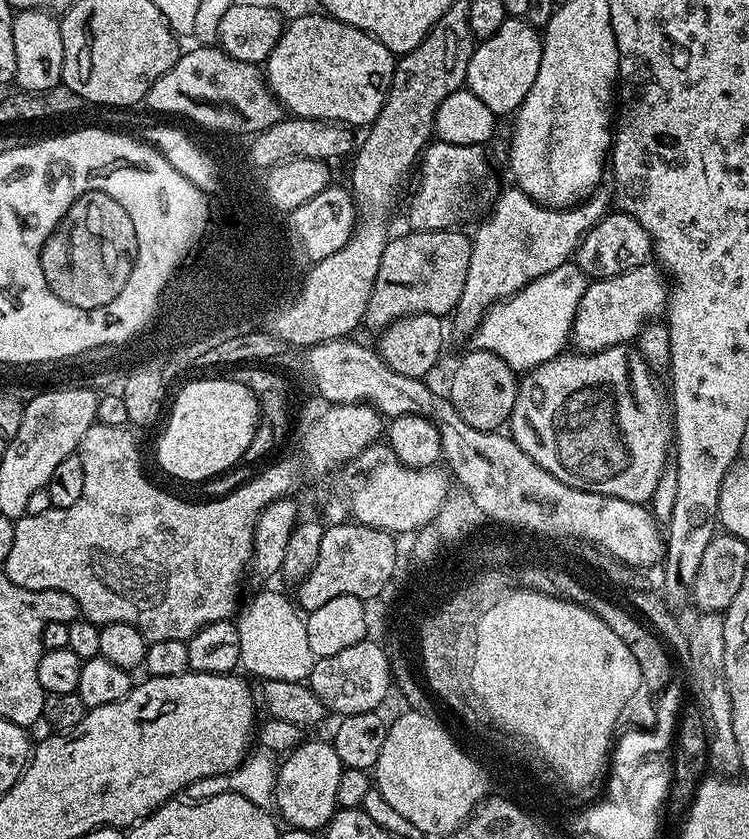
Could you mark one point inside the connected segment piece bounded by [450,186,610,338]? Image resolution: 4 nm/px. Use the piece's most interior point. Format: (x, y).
(522, 239)

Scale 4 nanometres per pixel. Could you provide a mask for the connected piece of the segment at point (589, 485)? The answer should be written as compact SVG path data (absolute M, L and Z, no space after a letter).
M628 344L601 352L573 351L572 356L568 355L561 354L550 362L542 362L542 366L519 377L510 421L512 440L526 450L546 474L554 474L554 478L566 482L566 486L647 505L664 476L674 440L670 408L665 393L663 396L659 386L652 381L653 369L640 351Z

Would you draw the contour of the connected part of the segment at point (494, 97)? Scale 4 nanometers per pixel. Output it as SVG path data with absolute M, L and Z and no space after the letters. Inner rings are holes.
M519 18L504 20L495 34L479 41L472 51L468 63L466 88L477 95L493 114L515 113L526 98L526 94L530 94L530 86L534 86L534 78L538 78L543 45L537 25L528 24Z

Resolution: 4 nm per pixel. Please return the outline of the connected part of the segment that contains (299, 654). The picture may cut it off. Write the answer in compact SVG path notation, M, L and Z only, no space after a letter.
M260 592L248 609L246 606L239 613L236 629L240 643L240 668L248 671L249 677L304 682L311 674L318 657L312 653L310 641L306 639L305 617L301 609L289 597L288 600L280 592Z

